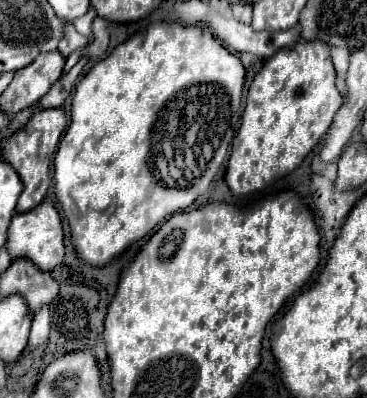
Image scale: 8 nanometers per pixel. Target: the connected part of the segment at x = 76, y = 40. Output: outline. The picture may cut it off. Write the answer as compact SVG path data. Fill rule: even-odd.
M66 24L66 26L64 26L64 36L62 36L60 44L58 44L58 50L60 50L64 56L68 56L72 50L76 50L76 48L80 48L80 46L86 46L86 44L88 44L88 38L86 38L86 36L80 36L80 34L74 30L72 24Z

